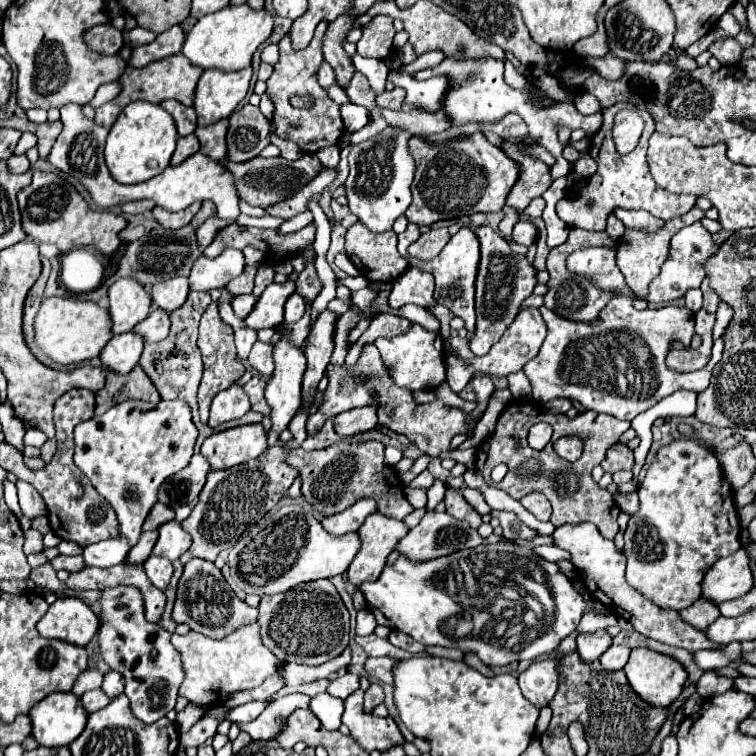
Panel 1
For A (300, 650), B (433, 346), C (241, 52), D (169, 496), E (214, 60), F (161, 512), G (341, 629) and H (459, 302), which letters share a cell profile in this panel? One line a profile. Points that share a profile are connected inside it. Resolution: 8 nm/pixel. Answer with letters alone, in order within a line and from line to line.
A G
B
C E
D
F
H

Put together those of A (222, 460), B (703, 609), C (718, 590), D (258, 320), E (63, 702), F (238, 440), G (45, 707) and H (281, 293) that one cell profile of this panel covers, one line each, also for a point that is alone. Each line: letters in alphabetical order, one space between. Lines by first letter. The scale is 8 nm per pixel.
A F
B
C
D H
E G

